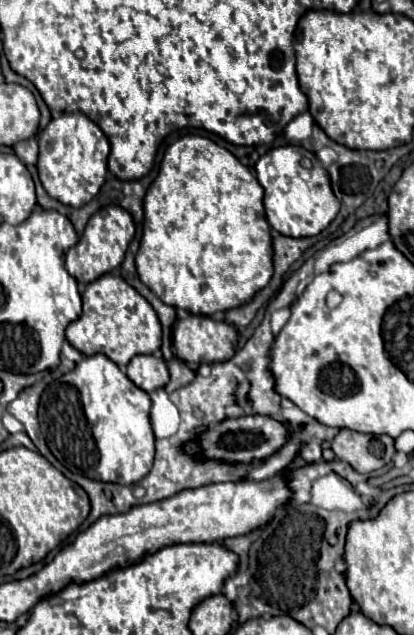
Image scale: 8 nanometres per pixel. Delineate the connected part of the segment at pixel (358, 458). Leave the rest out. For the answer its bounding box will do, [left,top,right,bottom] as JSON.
[331,430,385,472]

